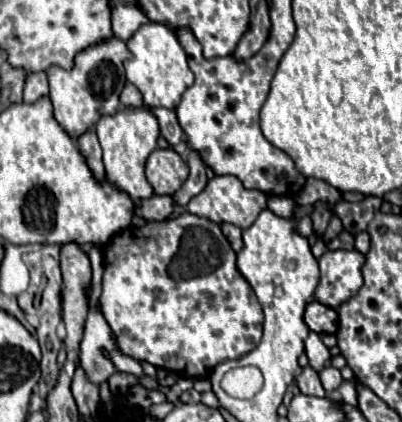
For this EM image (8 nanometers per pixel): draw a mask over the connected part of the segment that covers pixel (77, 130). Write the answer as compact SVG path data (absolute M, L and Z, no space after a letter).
M111 35L105 41L89 45L89 49L77 53L73 69L61 69L59 65L51 65L47 69L49 97L53 103L55 119L71 137L93 129L101 115L111 115L119 109L119 93L127 83L123 71L125 57L129 57L125 41Z

